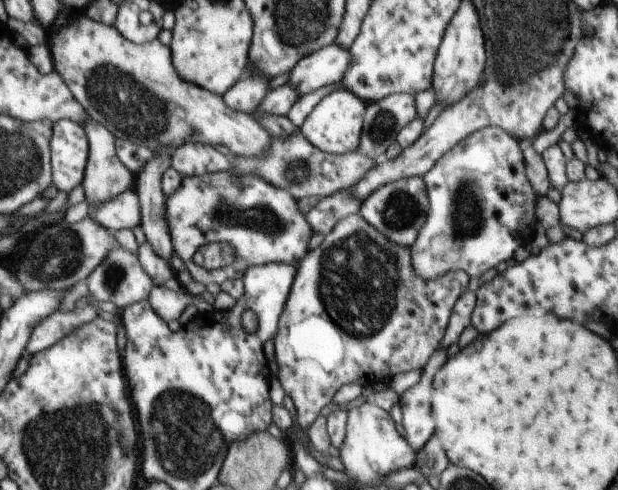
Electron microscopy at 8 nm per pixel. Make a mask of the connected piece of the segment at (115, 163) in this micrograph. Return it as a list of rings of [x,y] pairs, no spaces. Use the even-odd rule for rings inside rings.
[[[94,118],[83,123],[88,135],[91,138],[91,160],[88,163],[87,179],[83,186],[88,196],[90,206],[104,205],[112,199],[118,199],[127,191],[136,187],[138,175],[136,175],[123,161],[120,161],[116,153],[116,136]]]

